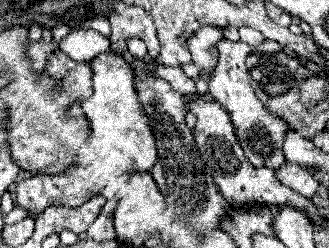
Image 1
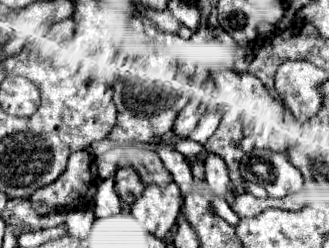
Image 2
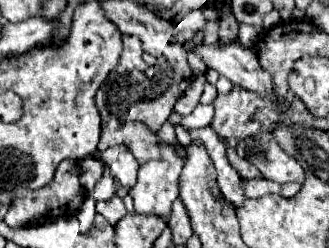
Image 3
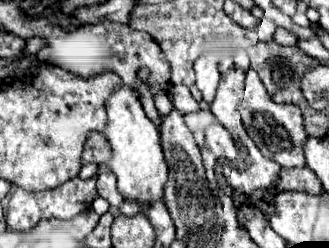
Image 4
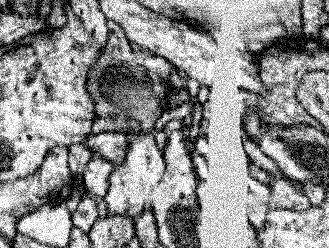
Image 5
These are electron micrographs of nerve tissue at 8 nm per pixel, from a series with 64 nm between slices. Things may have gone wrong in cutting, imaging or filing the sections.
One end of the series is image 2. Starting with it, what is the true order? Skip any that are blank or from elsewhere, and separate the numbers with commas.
2, 3, 5, 4, 1

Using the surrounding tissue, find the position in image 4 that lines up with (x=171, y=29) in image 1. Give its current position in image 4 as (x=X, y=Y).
(x=177, y=51)

